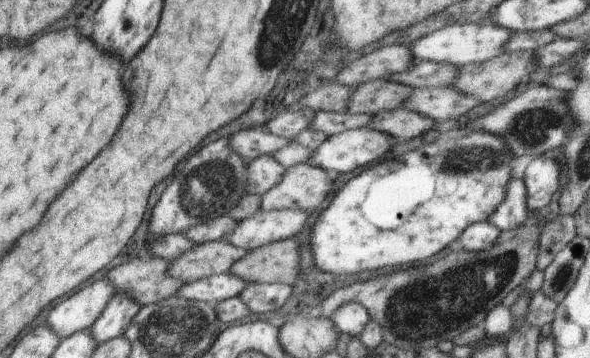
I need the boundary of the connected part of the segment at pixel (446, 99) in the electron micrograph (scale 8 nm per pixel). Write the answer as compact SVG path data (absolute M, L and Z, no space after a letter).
M423 88L417 89L402 106L408 110L415 110L421 115L454 119L461 117L473 107L481 105L483 101L475 96L459 92L457 88Z

